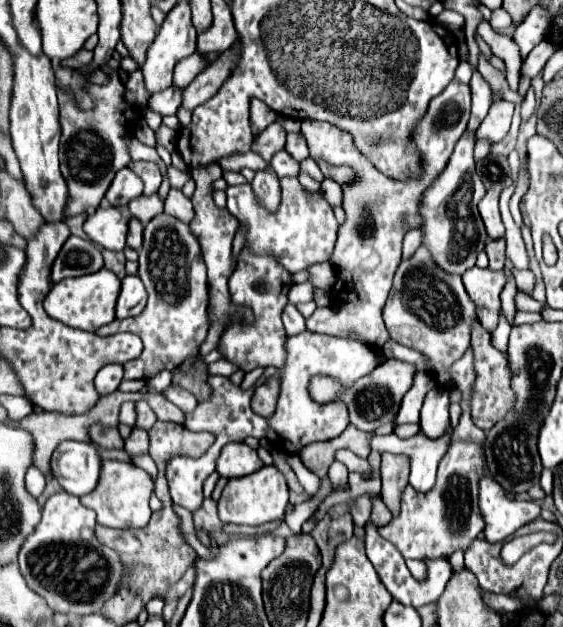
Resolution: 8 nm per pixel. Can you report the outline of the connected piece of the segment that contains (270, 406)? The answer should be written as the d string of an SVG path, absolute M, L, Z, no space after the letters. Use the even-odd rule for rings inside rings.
M273 376L265 382L265 386L259 386L253 394L251 400L251 408L259 414L259 416L271 416L275 412L277 406L277 396L279 396L279 376Z

